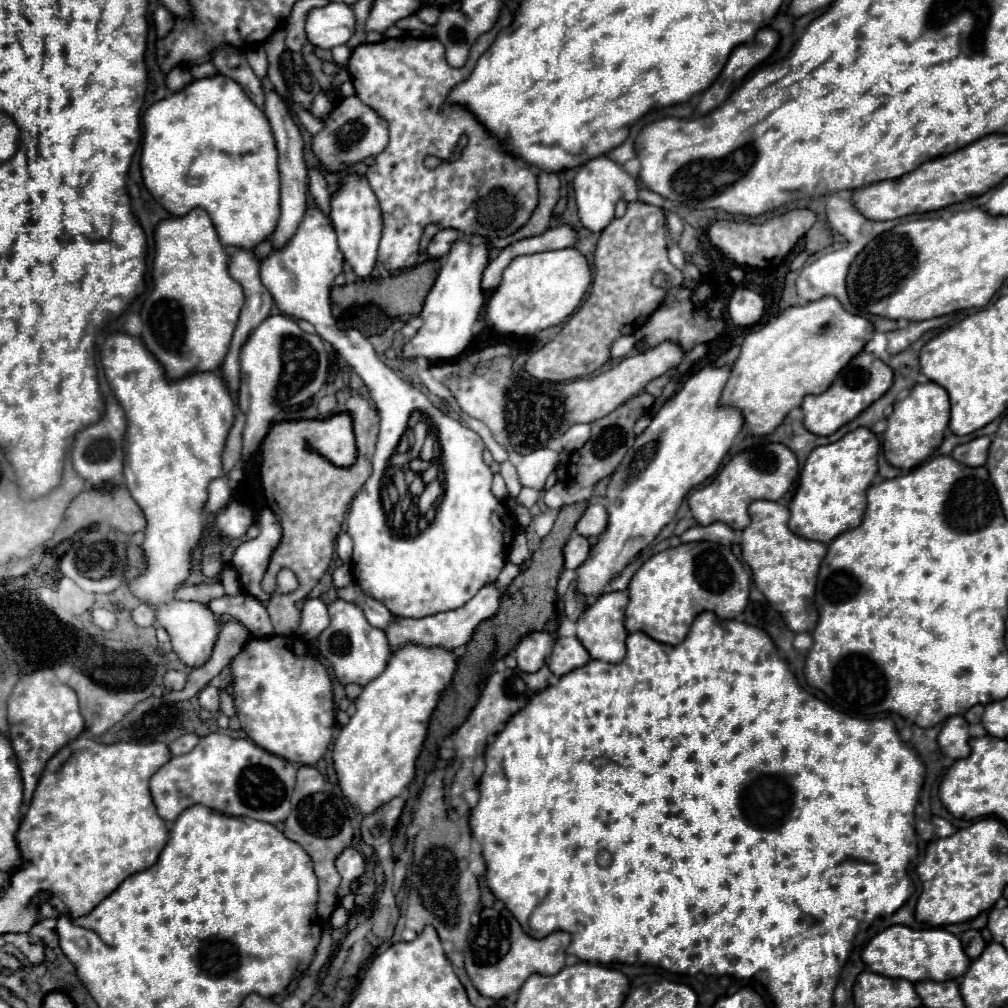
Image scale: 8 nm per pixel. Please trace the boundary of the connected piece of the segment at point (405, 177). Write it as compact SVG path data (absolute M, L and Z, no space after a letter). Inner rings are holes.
M499 26L485 32L473 44L471 56L463 66L467 70L447 64L445 48L437 38L387 38L377 44L357 46L349 58L347 70L357 98L387 120L389 126L389 144L367 170L367 180L381 206L383 232L379 262L387 270L405 270L417 264L417 244L423 228L431 222L469 236L483 236L491 242L515 234L537 208L537 174L523 160L501 152L497 138L463 106L445 104L449 90L471 74L479 56L497 38L497 32ZM461 136L467 136L467 146L461 150L461 156L451 162L449 158L455 154ZM425 156L435 156L443 162L429 170L423 164ZM465 158L479 158L473 172L479 174L479 182L469 186L469 192L465 192L463 178Z

